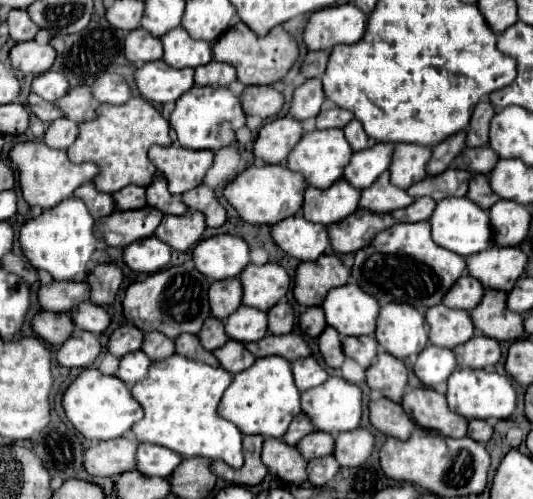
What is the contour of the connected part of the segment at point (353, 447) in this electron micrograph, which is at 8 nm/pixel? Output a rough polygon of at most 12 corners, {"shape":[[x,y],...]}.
{"shape":[[365,428],[335,436],[333,456],[341,466],[361,466],[375,436]]}

